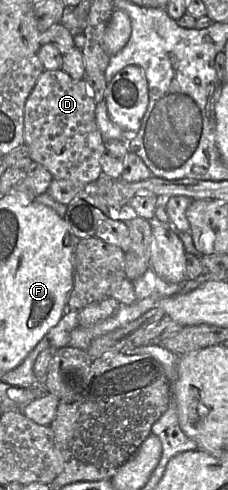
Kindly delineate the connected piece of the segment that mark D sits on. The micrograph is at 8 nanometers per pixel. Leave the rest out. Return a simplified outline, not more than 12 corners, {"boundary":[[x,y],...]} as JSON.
{"boundary":[[44,71],[24,107],[31,159],[92,185],[105,140],[87,82]]}

